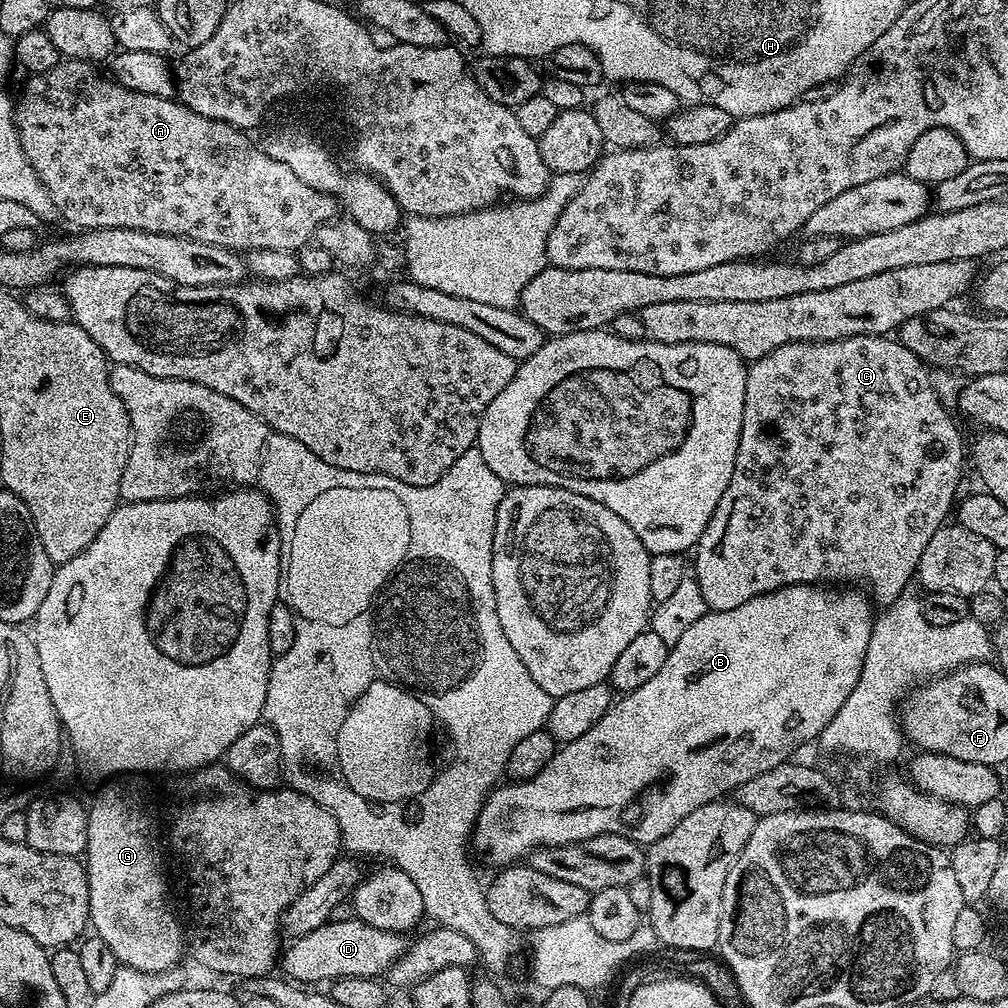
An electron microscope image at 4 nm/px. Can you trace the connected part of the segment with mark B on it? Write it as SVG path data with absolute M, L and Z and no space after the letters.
M788 584L758 598L750 598L750 602L734 606L734 610L710 610L705 616L698 618L698 622L688 627L686 634L682 634L682 638L678 638L678 642L669 647L666 662L662 662L662 670L658 670L654 678L642 682L638 690L623 693L606 710L606 714L602 714L602 718L598 718L598 722L594 722L594 726L590 726L590 730L582 734L582 738L560 744L550 762L546 762L546 766L542 766L542 770L538 770L534 778L504 782L489 792L470 832L471 847L476 847L477 854L485 856L495 866L512 866L523 861L533 849L583 844L598 835L620 835L636 844L647 846L670 834L670 830L674 830L674 826L678 826L678 822L682 822L686 814L727 797L727 792L728 795L735 793L742 782L750 782L750 778L766 774L766 770L774 770L774 766L789 763L795 757L792 755L803 744L808 744L811 740L813 743L819 738L822 730L826 730L830 718L834 718L834 714L842 710L842 702L846 702L846 698L850 698L850 690L858 686L858 674L862 674L866 646L870 646L874 611L872 612L873 605L869 597L863 591L839 592L836 588L839 587Z

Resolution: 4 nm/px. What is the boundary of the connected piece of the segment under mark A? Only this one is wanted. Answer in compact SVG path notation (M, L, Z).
M67 58L61 59L59 64L53 66L50 70L45 72L38 72L27 77L28 81L24 84L24 89L20 92L20 100L15 101L14 104L14 119L16 122L16 130L20 134L20 145L22 150L26 154L29 164L32 165L33 170L38 174L38 178L46 186L48 196L54 198L54 206L58 206L61 217L66 221L69 220L73 224L73 229L87 230L90 228L134 228L136 230L146 230L147 232L161 232L162 234L174 234L175 236L189 236L191 240L197 240L198 242L206 242L207 244L213 244L214 246L222 246L223 248L230 248L233 251L243 251L249 249L256 250L276 250L276 251L288 251L295 253L297 250L304 247L315 237L317 230L322 225L327 224L328 221L337 219L338 216L338 201L335 196L327 196L325 192L319 192L314 190L314 186L306 186L306 182L302 182L302 178L298 178L298 174L294 174L294 170L290 170L290 166L286 166L282 162L278 162L273 156L269 156L267 151L263 147L251 148L248 145L248 140L243 131L239 128L227 124L226 122L218 122L217 120L211 120L206 118L202 114L198 114L194 110L190 110L185 104L181 104L179 99L172 98L167 100L164 94L155 96L154 94L138 94L134 90L130 90L126 86L122 86L118 81L112 79L111 75L99 72L95 63L86 60L70 60Z

